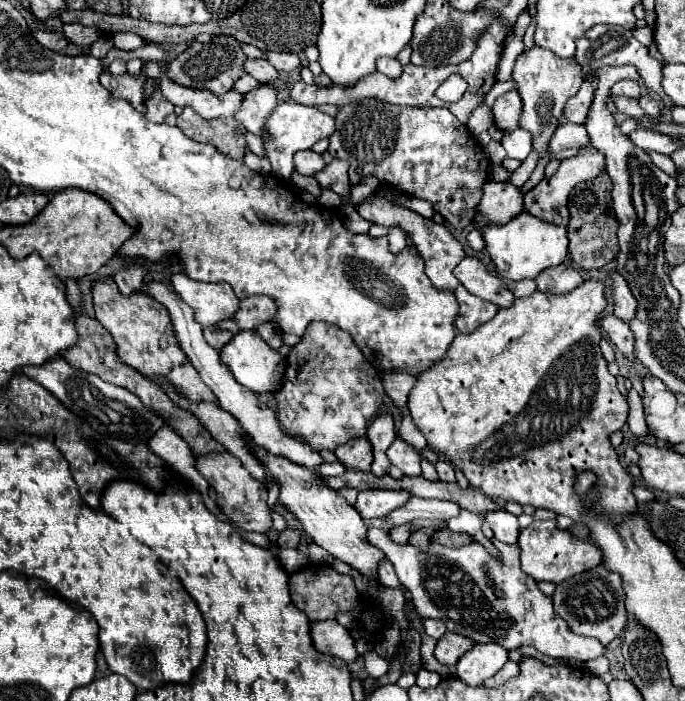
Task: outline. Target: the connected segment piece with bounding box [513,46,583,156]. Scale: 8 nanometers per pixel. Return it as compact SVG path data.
M533 46L517 56L515 68L513 68L513 80L517 82L517 92L523 100L523 114L521 114L519 126L533 134L533 150L537 150L539 156L543 156L549 150L547 142L551 140L555 128L559 126L563 118L565 102L577 94L583 82L581 64L575 58L561 60L553 52L541 46Z

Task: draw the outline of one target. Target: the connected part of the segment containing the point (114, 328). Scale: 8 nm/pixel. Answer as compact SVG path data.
M111 276L93 282L93 306L95 306L95 318L113 336L117 344L117 354L125 364L137 368L139 372L143 372L153 380L157 376L169 376L169 380L177 384L179 392L183 392L191 400L217 402L213 392L209 392L209 386L201 380L201 376L197 376L197 370L189 364L187 356L181 352L173 336L171 320L169 314L165 312L165 306L161 306L157 300L153 300L143 292L133 292L129 296L121 294Z

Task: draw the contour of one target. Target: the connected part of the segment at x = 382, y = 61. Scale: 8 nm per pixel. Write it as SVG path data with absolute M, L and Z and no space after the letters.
M381 56L381 58L377 60L377 70L379 70L379 72L383 72L385 76L397 78L397 76L401 76L403 66L399 64L399 60L397 60L397 58L385 58L385 56Z

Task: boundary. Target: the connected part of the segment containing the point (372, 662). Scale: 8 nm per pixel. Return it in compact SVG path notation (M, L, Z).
M375 650L369 651L363 657L363 661L366 672L373 678L379 678L388 671L388 660L379 656Z

